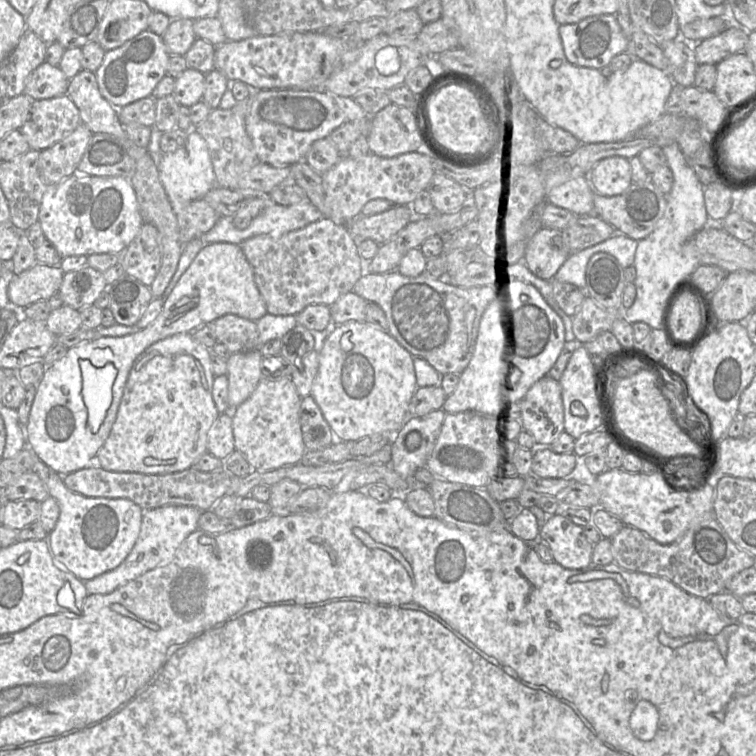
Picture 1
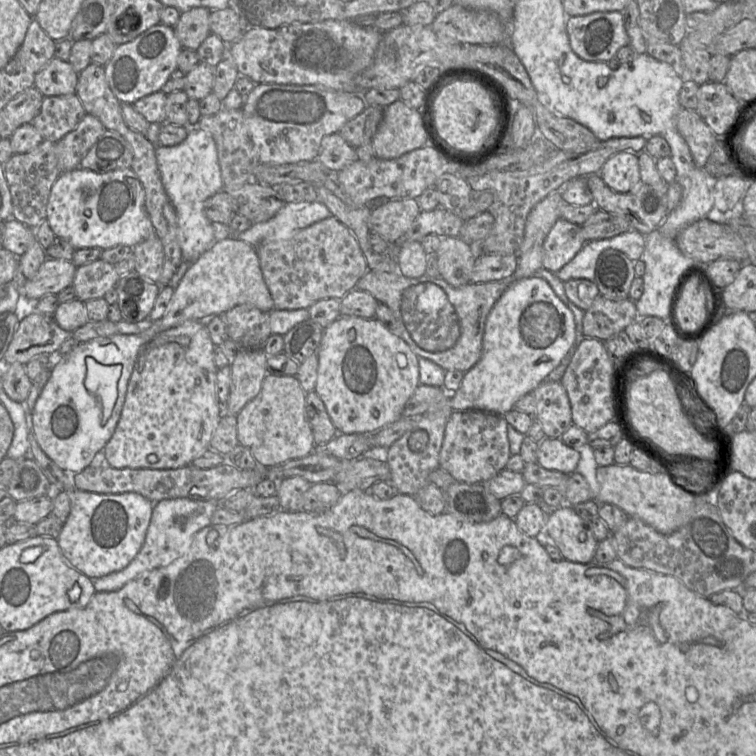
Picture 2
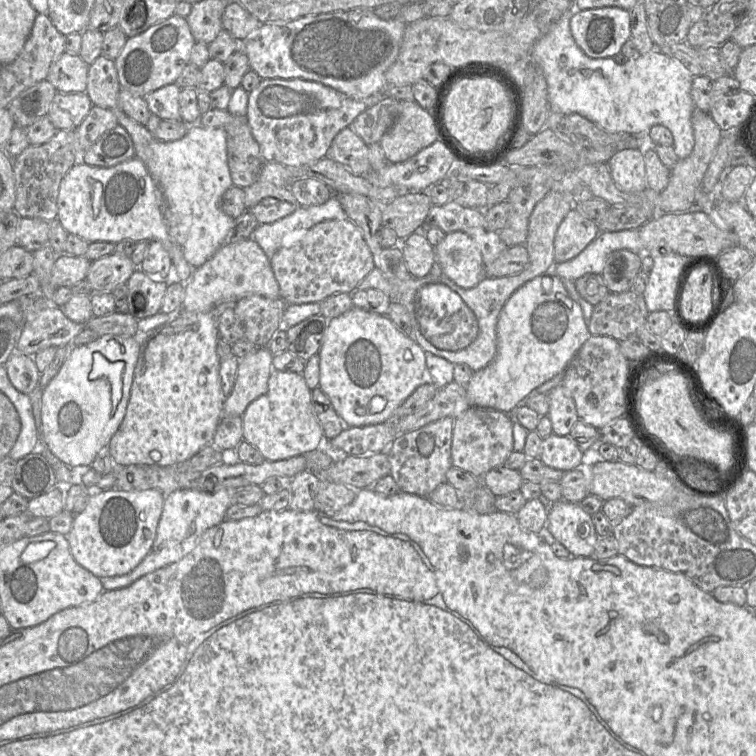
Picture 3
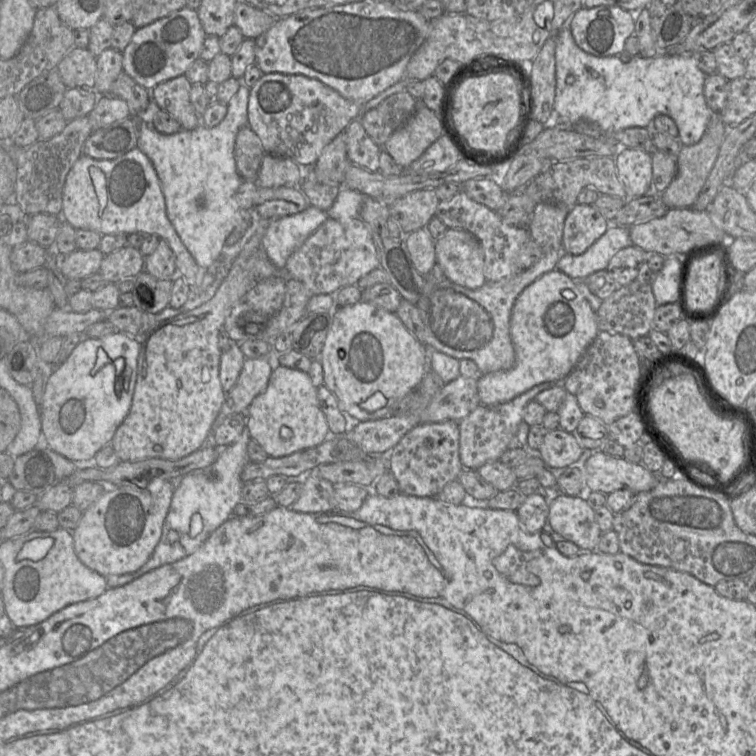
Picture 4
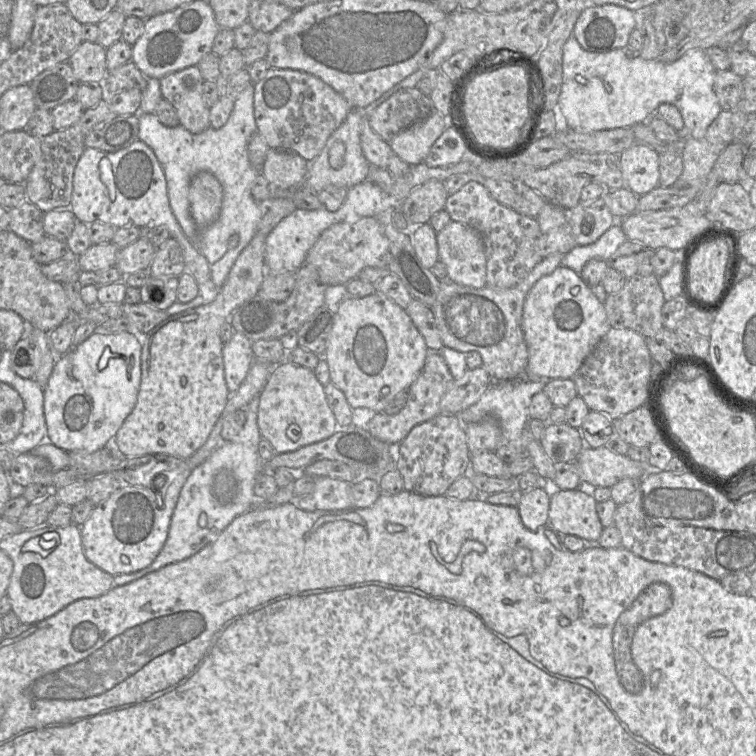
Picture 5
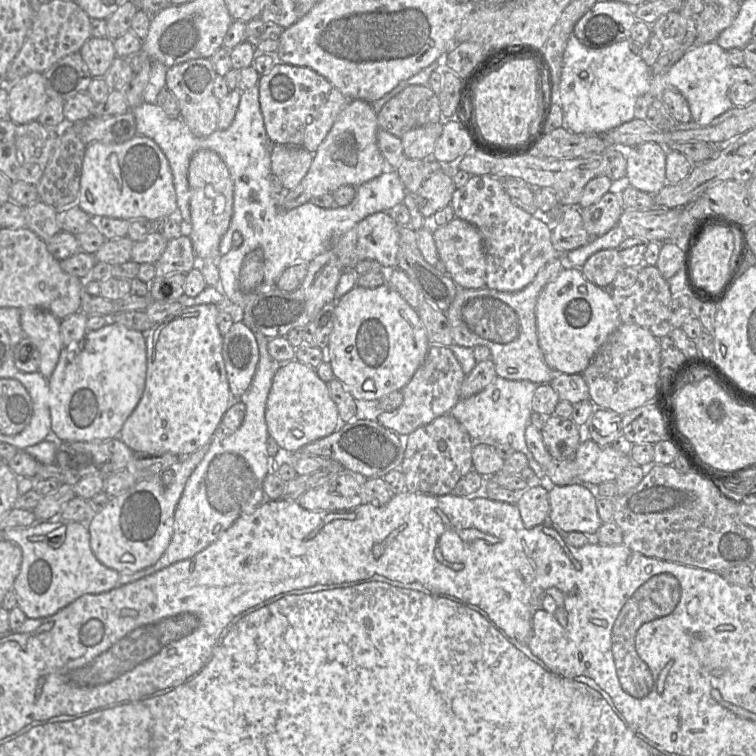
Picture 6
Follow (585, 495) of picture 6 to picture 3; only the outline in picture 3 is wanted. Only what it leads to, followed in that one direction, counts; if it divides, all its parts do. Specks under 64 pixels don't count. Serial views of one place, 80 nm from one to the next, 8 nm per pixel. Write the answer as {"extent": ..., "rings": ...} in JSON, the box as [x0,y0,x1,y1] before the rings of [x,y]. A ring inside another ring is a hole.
{"extent":[547,500,599,557],"rings":[[[565,500],[548,505],[547,530],[555,541],[566,547],[573,557],[593,556],[599,540],[592,515],[585,512],[579,503]]]}

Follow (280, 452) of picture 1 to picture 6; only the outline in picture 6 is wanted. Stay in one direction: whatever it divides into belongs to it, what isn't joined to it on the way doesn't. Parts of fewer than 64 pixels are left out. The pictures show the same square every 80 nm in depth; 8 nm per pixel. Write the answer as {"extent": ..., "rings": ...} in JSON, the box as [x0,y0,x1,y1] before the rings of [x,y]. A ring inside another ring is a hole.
{"extent":[265,359,341,457],"rings":[[[295,359],[280,364],[268,395],[265,419],[269,436],[281,448],[282,457],[297,453],[304,446],[332,434],[341,421],[328,384],[319,378],[315,369]]]}

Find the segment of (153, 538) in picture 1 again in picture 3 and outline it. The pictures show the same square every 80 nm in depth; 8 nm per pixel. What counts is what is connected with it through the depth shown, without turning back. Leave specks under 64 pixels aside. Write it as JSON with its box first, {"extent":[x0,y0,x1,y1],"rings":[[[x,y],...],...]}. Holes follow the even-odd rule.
{"extent":[101,489,238,590],"rings":[[[182,489],[165,496],[156,538],[151,550],[131,572],[125,575],[101,578],[103,589],[116,590],[127,587],[142,576],[182,559],[195,548],[206,530],[224,520],[226,510],[232,505],[232,498],[236,490],[238,489],[222,489],[215,493],[207,493],[193,489]]]}

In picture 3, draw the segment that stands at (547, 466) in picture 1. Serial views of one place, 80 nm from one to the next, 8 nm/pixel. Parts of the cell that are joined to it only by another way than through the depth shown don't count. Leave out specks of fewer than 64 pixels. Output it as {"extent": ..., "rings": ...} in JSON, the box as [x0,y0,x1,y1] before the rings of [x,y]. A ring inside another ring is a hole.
{"extent":[539,433,583,472],"rings":[[[552,433],[542,439],[539,459],[550,468],[567,472],[579,468],[583,452],[569,436]]]}

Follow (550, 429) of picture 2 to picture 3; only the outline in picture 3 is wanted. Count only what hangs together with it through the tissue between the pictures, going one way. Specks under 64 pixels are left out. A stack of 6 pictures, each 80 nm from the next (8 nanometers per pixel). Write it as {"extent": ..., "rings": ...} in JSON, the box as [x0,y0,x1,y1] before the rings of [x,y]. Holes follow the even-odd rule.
{"extent":[547,385,578,436],"rings":[[[559,385],[547,393],[549,401],[549,417],[553,433],[568,436],[573,425],[578,421],[575,403],[569,392]]]}

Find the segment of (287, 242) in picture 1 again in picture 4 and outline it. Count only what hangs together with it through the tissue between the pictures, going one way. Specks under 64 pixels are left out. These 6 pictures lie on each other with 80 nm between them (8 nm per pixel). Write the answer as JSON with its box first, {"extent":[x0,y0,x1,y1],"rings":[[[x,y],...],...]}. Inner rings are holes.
{"extent":[280,217,380,296],"rings":[[[357,217],[355,219],[347,221],[338,221],[334,219],[326,220],[309,236],[309,238],[303,243],[303,245],[289,257],[285,265],[285,268],[280,270],[284,270],[284,274],[286,274],[287,279],[299,280],[305,285],[306,289],[308,290],[311,296],[316,296],[320,294],[334,295],[338,290],[340,290],[343,287],[356,285],[362,277],[364,277],[365,275],[367,275],[372,270],[378,267],[380,267],[380,260],[375,243],[372,238],[371,230],[369,226],[360,217]]]}

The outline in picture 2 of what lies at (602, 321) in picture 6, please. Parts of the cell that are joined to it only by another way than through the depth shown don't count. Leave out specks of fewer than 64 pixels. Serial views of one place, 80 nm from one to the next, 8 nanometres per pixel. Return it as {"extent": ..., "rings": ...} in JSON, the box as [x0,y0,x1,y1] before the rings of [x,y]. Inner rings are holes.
{"extent":[450,276,576,415],"rings":[[[535,276],[514,282],[503,292],[487,316],[481,357],[464,373],[460,387],[450,393],[452,410],[480,410],[505,415],[521,397],[545,380],[576,342],[573,312],[555,294],[548,282]]]}

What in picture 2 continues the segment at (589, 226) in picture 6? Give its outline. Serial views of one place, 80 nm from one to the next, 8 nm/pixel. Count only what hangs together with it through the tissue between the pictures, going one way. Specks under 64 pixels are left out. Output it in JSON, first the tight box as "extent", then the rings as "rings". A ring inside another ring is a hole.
{"extent":[543,219,586,273],"rings":[[[558,219],[543,244],[543,268],[556,273],[586,244],[581,225]]]}

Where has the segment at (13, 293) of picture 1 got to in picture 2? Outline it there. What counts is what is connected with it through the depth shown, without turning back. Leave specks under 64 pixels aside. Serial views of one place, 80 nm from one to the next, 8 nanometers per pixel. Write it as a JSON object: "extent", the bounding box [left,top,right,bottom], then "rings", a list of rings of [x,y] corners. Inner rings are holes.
{"extent":[19,258,77,302],"rings":[[[47,258],[35,276],[22,281],[19,295],[29,302],[36,302],[48,294],[57,294],[72,287],[77,267],[70,260]]]}

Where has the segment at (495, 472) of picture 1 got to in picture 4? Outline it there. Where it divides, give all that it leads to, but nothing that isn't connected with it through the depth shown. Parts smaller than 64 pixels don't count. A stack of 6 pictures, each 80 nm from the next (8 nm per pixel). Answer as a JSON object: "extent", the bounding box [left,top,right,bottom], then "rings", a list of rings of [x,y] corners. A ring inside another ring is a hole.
{"extent":[458,404,515,470],"rings":[[[480,404],[458,422],[460,431],[459,452],[464,469],[477,470],[488,462],[497,461],[515,443],[515,435],[506,427],[496,407]]]}

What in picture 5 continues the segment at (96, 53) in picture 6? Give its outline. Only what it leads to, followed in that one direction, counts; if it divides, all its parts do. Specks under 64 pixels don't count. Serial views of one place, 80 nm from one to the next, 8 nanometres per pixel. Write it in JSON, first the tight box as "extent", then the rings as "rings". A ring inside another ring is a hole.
{"extent":[67,42,108,84],"rings":[[[98,42],[83,43],[74,51],[67,62],[80,84],[103,83],[108,74],[106,66],[107,49]]]}

